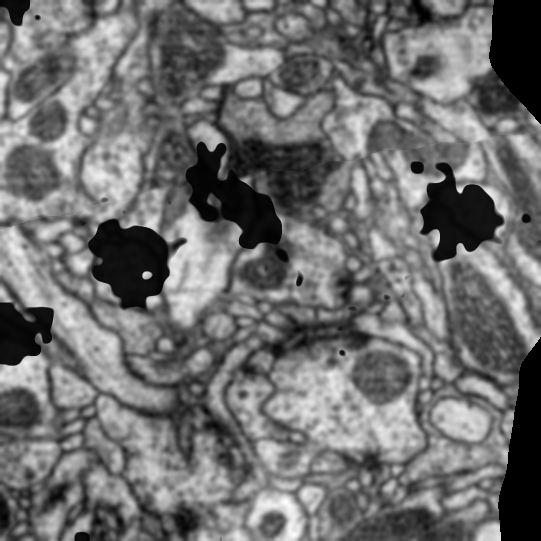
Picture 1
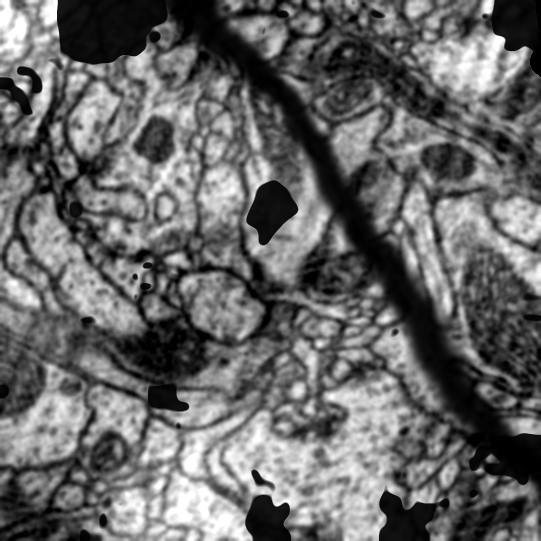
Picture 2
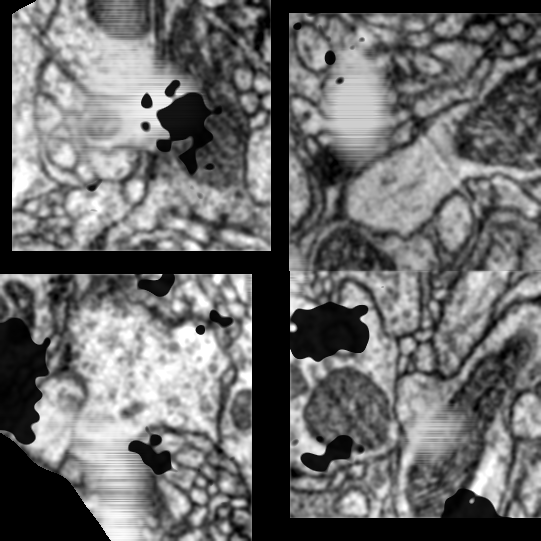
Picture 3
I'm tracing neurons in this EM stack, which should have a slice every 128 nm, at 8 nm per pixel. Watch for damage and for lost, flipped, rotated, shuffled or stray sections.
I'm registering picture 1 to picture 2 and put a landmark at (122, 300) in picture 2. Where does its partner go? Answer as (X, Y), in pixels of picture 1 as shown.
(41, 258)

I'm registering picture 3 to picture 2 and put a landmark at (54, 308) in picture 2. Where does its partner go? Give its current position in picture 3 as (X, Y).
(194, 10)

